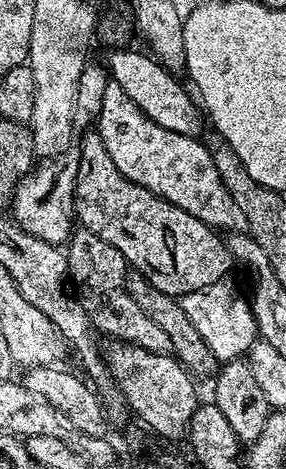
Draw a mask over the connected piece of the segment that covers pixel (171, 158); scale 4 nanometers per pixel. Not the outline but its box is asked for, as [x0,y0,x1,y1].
[98,82,247,234]

